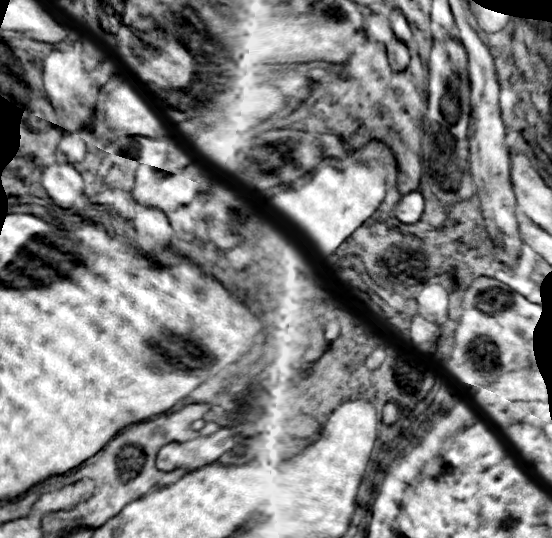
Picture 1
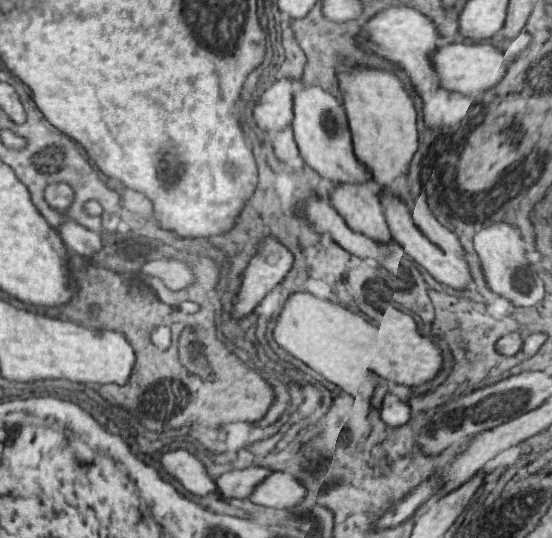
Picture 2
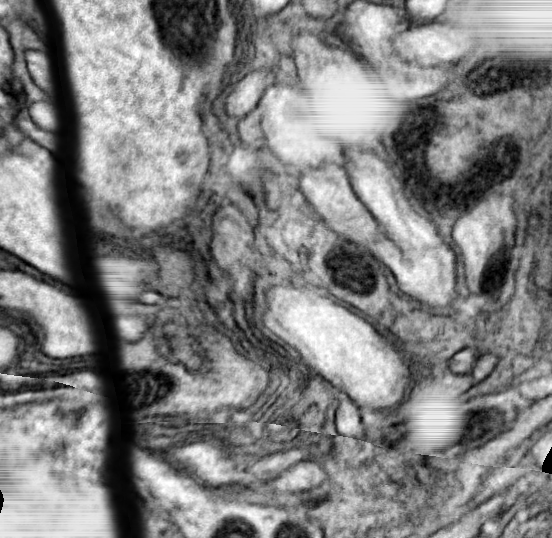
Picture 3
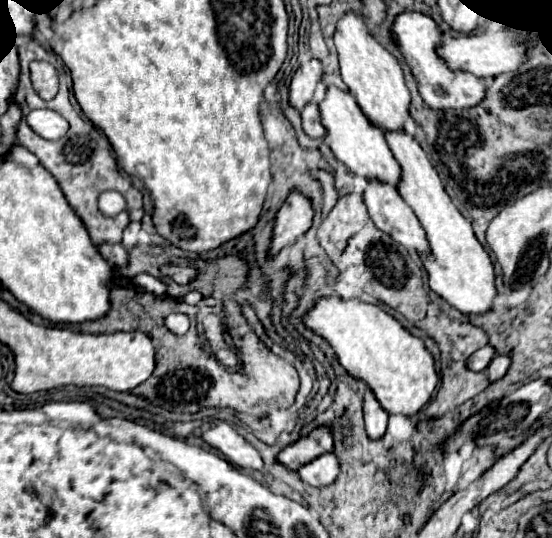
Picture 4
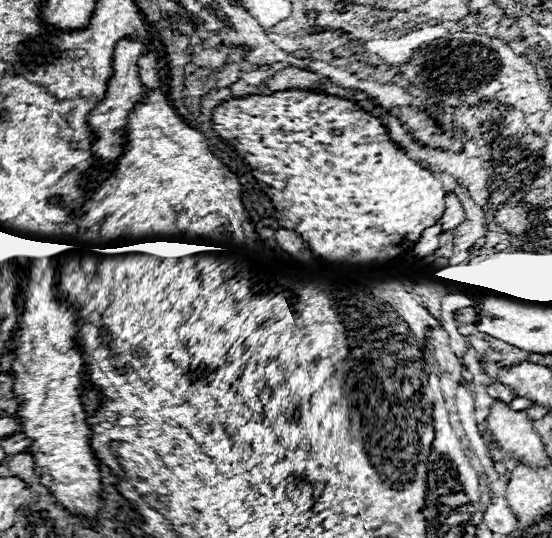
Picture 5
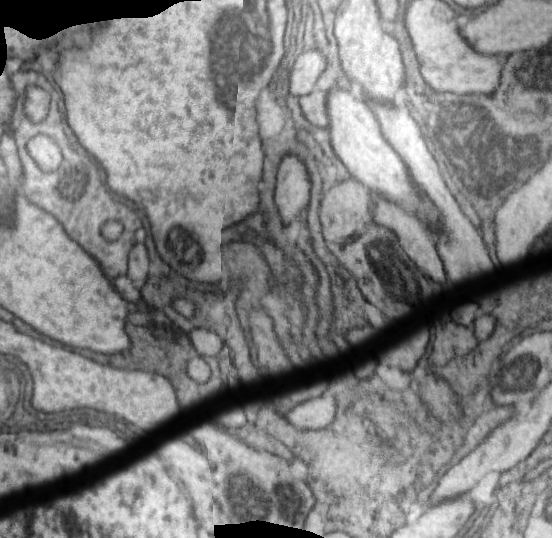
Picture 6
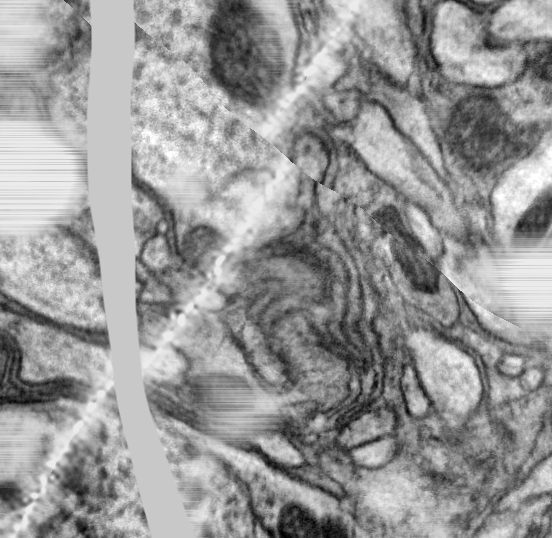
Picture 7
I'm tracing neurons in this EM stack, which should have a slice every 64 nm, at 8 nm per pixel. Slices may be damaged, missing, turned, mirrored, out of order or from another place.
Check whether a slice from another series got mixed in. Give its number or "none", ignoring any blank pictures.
5

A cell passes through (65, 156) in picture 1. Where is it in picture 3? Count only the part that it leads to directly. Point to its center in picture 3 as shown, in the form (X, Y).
(321, 4)

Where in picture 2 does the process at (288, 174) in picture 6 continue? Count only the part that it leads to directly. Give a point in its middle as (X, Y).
(269, 268)

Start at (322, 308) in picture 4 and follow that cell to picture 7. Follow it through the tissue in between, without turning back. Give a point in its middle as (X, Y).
(449, 376)

